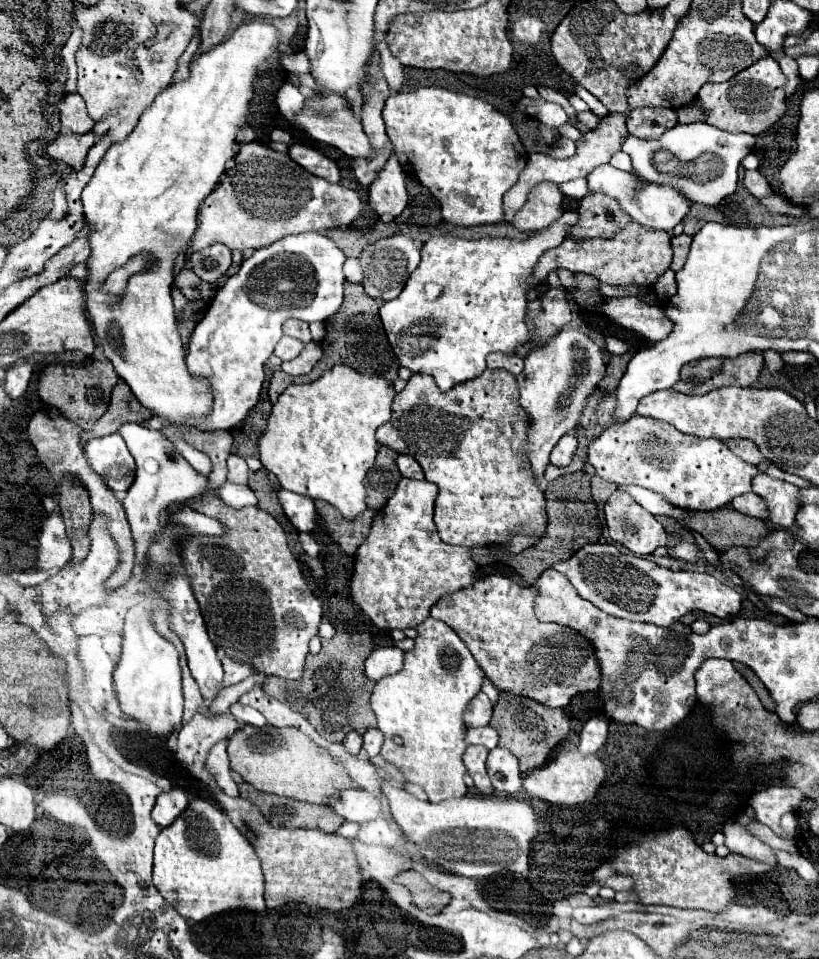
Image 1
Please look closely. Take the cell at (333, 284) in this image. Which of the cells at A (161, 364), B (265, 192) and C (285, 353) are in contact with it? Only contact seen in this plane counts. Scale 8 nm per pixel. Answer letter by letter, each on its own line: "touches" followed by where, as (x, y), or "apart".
A: touches (204, 381)
B: touches (289, 235)
C: touches (277, 343)

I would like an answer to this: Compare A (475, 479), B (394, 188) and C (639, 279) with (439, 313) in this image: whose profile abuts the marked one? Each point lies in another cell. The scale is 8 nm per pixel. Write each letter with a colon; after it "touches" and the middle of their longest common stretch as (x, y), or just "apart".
A: touches (452, 386)
B: apart
C: touches (539, 258)

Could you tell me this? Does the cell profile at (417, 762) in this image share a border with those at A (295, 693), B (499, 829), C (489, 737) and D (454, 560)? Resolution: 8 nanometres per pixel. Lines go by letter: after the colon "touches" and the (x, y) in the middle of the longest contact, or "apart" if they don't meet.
A: touches (371, 707)
B: touches (393, 765)
C: touches (464, 738)
D: touches (422, 622)

